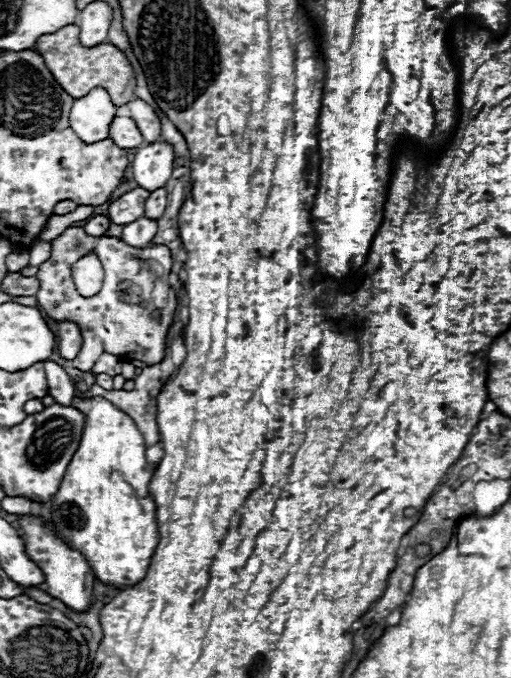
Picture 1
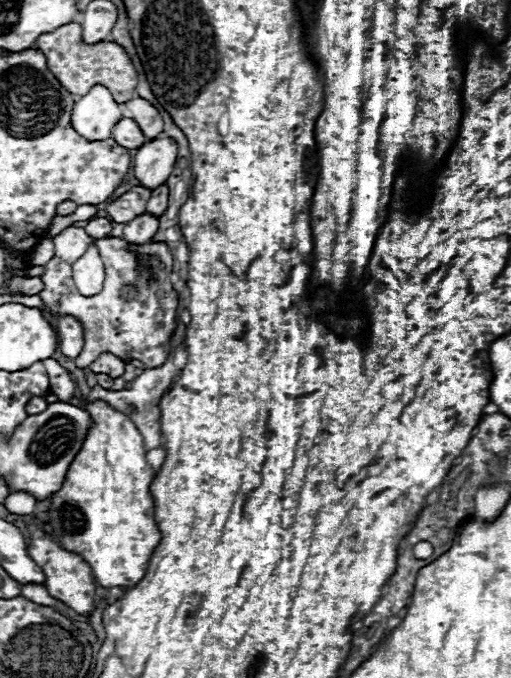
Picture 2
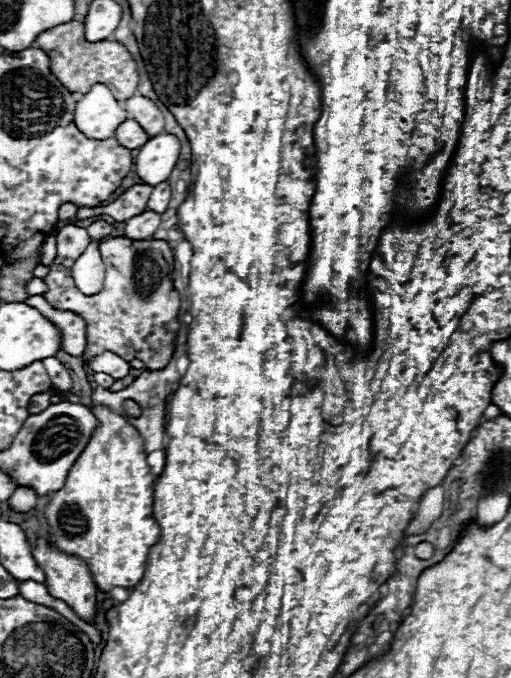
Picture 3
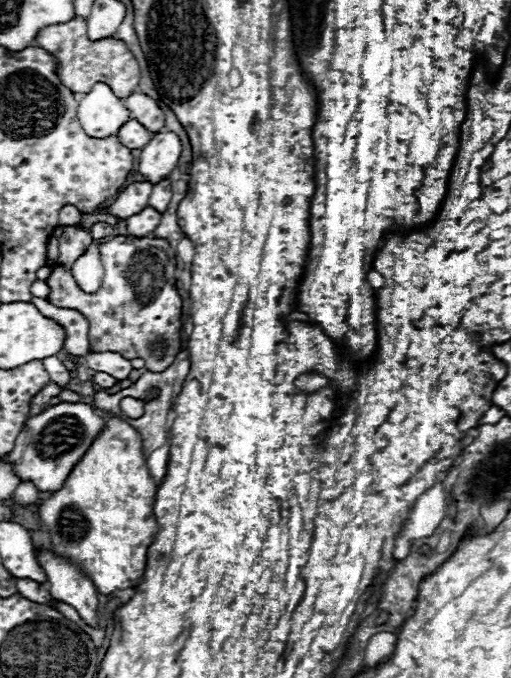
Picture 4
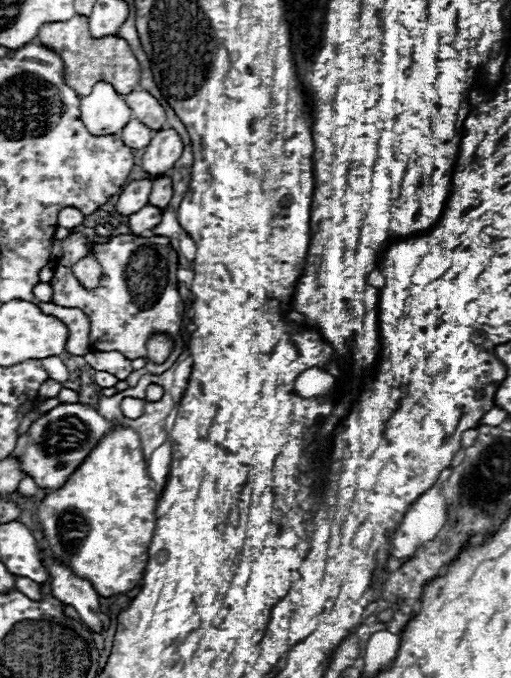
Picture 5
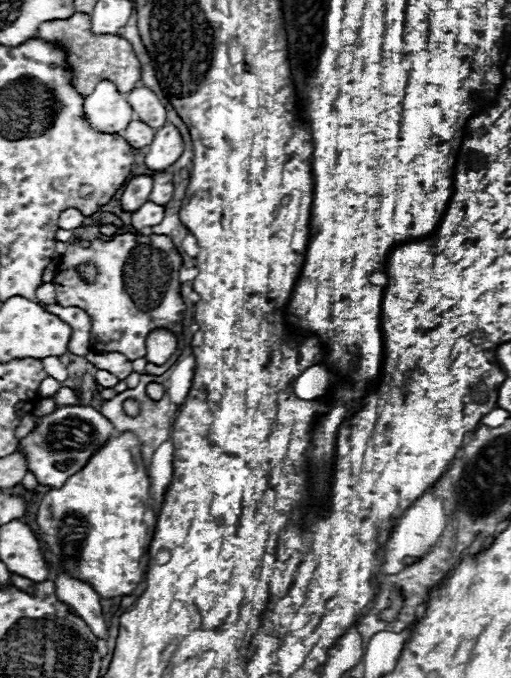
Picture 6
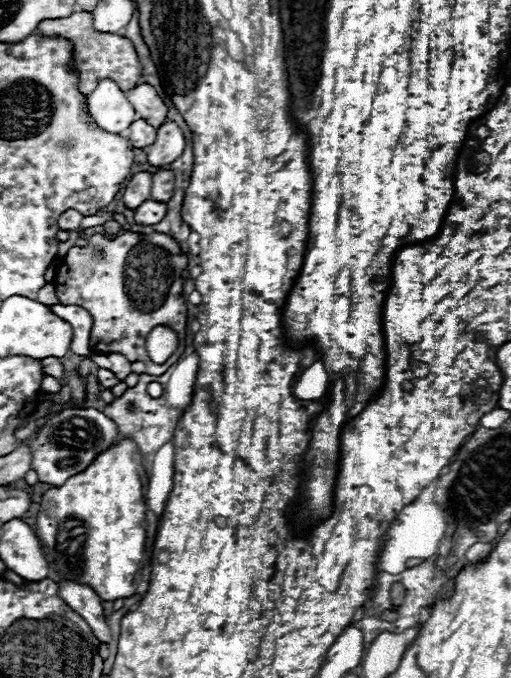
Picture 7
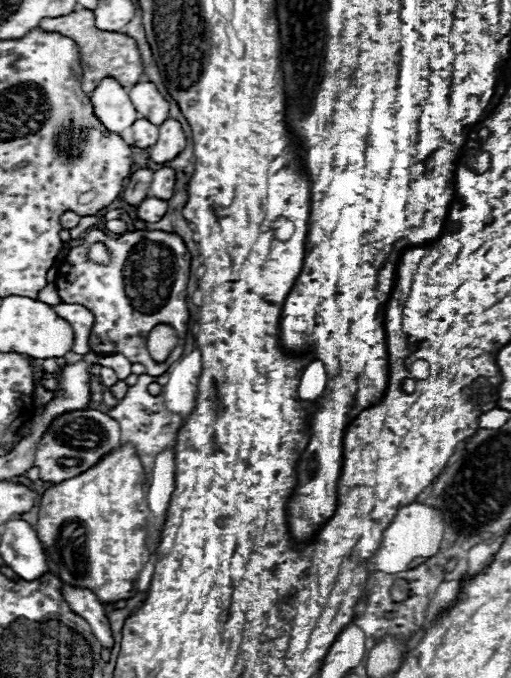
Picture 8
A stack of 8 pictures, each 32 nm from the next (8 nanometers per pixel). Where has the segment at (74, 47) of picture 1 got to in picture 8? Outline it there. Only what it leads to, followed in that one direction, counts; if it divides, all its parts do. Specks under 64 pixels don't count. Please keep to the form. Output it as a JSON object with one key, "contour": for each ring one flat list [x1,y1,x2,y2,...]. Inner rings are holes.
{"contour":[[80,8,80,10,74,10,66,16,58,16,58,18,42,18,42,22,38,26,42,30,58,32,58,34,68,36,74,42,78,42,78,48,82,50,82,70,84,70,82,90,86,90,86,94,94,92,96,86,100,84,100,80,108,78,108,76,118,78,118,82,122,82,122,86,134,86,134,82,138,82,144,72,144,64,142,64,142,56,140,56,136,40,126,34,120,34,120,32,98,30,96,22,94,22,94,12,88,8]]}

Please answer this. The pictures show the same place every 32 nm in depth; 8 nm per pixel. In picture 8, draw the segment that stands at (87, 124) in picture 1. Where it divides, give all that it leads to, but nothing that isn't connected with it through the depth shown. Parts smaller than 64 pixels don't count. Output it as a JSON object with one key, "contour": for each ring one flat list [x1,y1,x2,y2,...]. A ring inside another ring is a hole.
{"contour":[[104,78,98,88,92,92,94,112,98,114,100,122,114,132,124,132,128,126,132,126,138,118,138,112,134,104,130,102,128,90,120,86,116,78]]}

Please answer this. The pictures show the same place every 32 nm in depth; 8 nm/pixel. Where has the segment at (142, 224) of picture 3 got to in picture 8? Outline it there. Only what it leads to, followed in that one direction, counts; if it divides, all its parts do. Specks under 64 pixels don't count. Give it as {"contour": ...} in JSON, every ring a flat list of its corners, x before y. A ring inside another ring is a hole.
{"contour":[[148,196,138,206,138,218,144,222,158,222,158,218,162,218,162,214,166,214,166,210,168,210,168,200]]}

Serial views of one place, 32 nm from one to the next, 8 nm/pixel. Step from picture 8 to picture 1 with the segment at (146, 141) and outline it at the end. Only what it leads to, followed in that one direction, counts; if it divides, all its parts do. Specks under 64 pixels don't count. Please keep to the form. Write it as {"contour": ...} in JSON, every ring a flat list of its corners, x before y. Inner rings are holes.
{"contour":[[126,116,114,118,114,122,110,126,110,138,120,148,138,148,144,142,136,122,132,118,126,118]]}

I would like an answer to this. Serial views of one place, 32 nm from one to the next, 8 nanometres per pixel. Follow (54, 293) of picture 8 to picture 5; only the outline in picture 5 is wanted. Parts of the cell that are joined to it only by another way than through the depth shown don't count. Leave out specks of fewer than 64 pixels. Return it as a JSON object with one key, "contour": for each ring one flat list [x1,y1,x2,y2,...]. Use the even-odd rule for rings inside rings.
{"contour":[[40,282,36,288,34,288,34,296,40,300,40,302,52,302,52,286,48,282]]}

